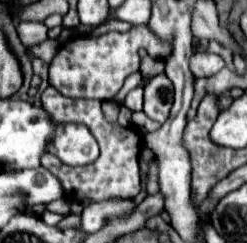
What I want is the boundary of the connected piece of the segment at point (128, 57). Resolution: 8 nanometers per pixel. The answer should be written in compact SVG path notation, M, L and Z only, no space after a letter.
M139 24L129 32L107 32L97 38L73 36L59 44L57 54L49 64L49 84L69 98L111 100L121 90L125 78L139 70L141 46L149 46L151 58L167 60L167 56L171 56L171 42L159 40L147 24Z

